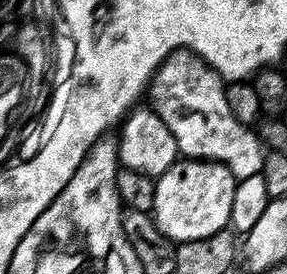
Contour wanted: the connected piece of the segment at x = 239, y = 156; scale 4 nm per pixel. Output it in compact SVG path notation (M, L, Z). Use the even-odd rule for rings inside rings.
M176 50L157 68L150 80L148 104L153 108L155 114L165 122L168 130L174 132L178 151L183 157L192 160L214 160L217 164L223 164L237 181L261 173L264 159L262 141L247 125L236 122L236 118L232 118L232 110L228 110L226 84L222 77L207 66L194 52Z

